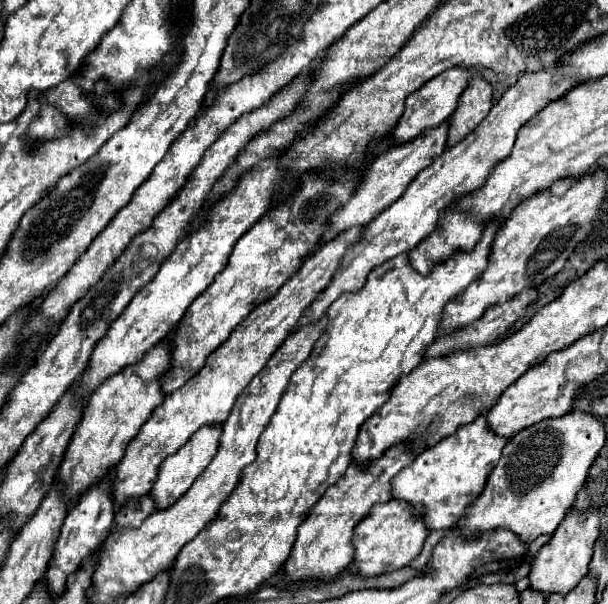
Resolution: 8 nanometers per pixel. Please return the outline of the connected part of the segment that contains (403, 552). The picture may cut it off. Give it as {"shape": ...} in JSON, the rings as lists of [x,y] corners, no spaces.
{"shape":[[[391,499],[387,503],[375,505],[369,515],[361,521],[353,545],[355,545],[355,563],[359,567],[361,575],[373,577],[381,573],[389,573],[393,569],[401,569],[409,565],[419,553],[429,535],[429,527],[425,521],[409,511],[409,505],[405,501]]]}

